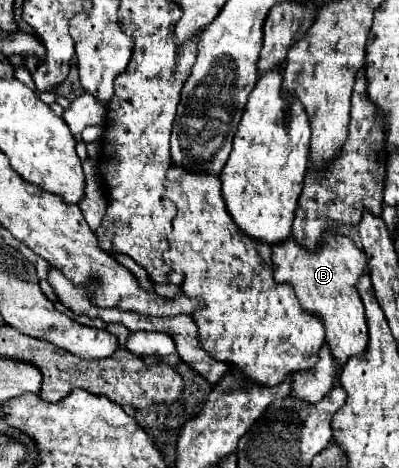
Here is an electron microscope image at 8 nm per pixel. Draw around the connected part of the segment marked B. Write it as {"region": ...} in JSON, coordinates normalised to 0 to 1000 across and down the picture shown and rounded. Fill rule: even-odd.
{"region":[[[827,504],[787,543],[747,526],[732,509],[682,530],[682,573],[692,603],[732,607],[757,658],[777,671],[797,671],[817,701],[817,739],[837,761],[847,786],[867,778],[882,761],[907,761],[922,739],[922,697],[912,650],[892,620],[902,590],[922,581],[917,543],[897,534],[867,504]]]}

